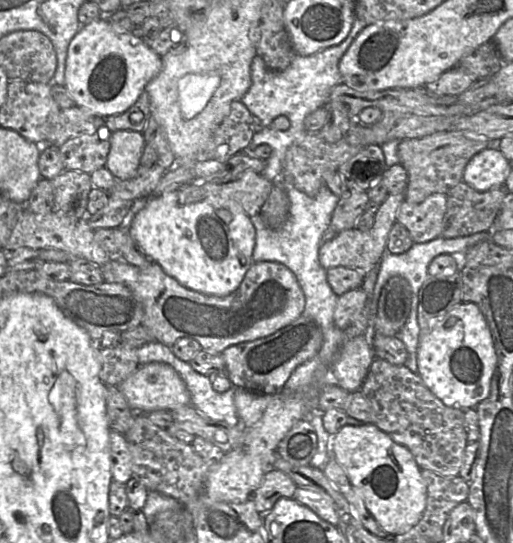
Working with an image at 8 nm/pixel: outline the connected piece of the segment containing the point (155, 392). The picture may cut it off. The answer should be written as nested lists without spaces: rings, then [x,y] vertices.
[[[151,362],[139,366],[117,387],[134,413],[171,411],[180,406],[191,405],[190,393],[180,375],[172,366],[162,362]]]

